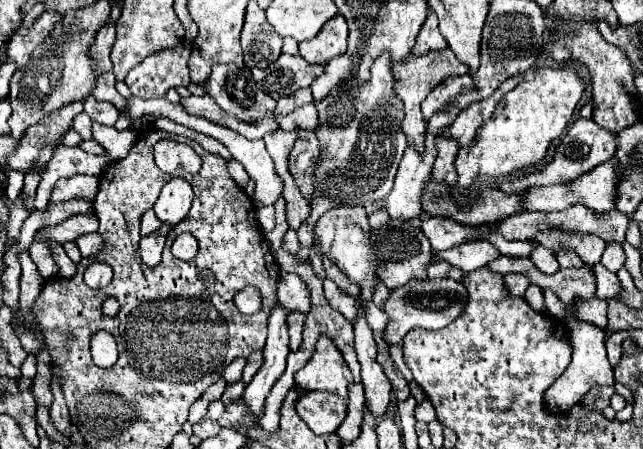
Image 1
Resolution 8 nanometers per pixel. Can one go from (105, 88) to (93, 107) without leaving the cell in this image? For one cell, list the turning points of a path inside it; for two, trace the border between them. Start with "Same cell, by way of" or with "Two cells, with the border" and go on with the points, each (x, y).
Two cells, with the border (90, 95), (93, 95), (100, 101), (110, 102), (121, 114)

